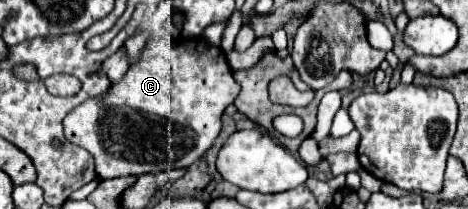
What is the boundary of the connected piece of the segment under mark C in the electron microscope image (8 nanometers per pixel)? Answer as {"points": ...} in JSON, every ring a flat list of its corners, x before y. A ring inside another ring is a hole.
{"points":[[165,35,163,39,147,41,141,61,131,67,119,83,111,85,105,97,79,105,63,119,65,139,93,155,101,179,183,169,201,159,213,145,221,133,221,115,225,107,235,101,237,93,239,85,235,83,233,71,219,47,207,45,201,37,173,41,171,35]]}

